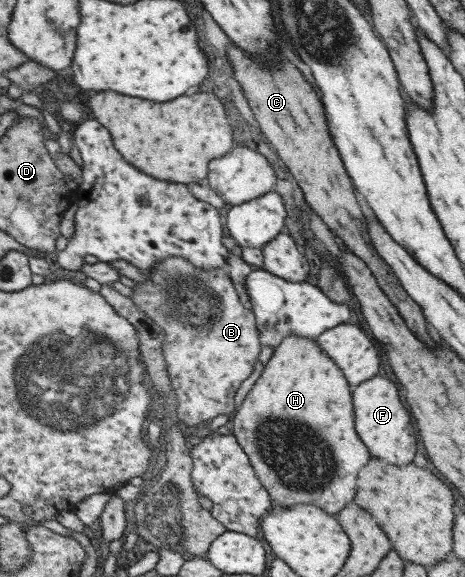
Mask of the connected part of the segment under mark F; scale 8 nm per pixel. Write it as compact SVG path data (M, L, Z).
M374 376L372 380L356 387L356 414L360 414L360 418L356 418L356 426L360 426L360 434L364 434L364 444L372 456L396 466L412 462L416 456L418 430L412 424L412 418L408 416L394 382L382 376Z

